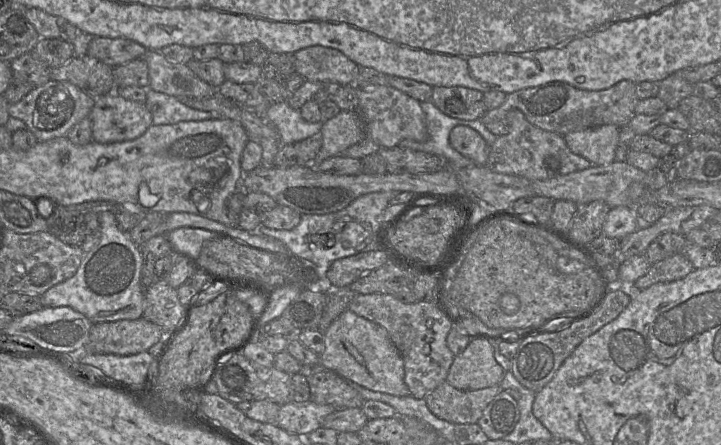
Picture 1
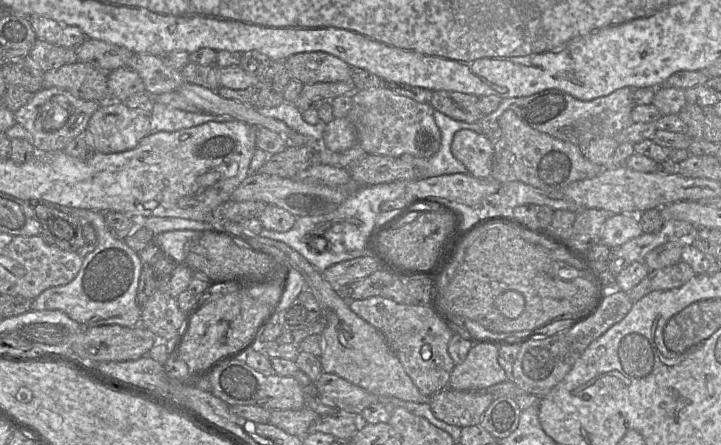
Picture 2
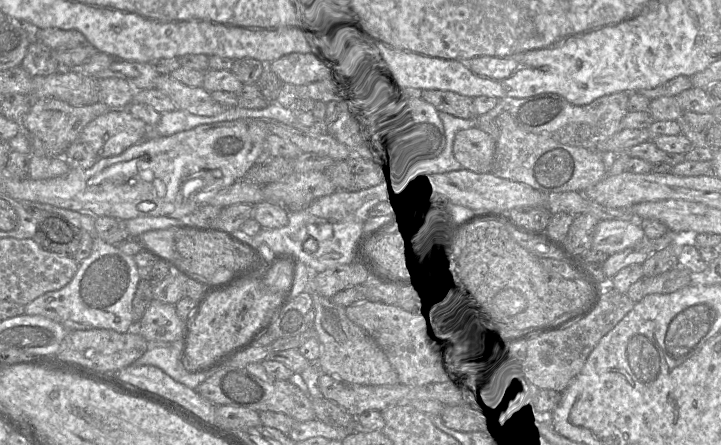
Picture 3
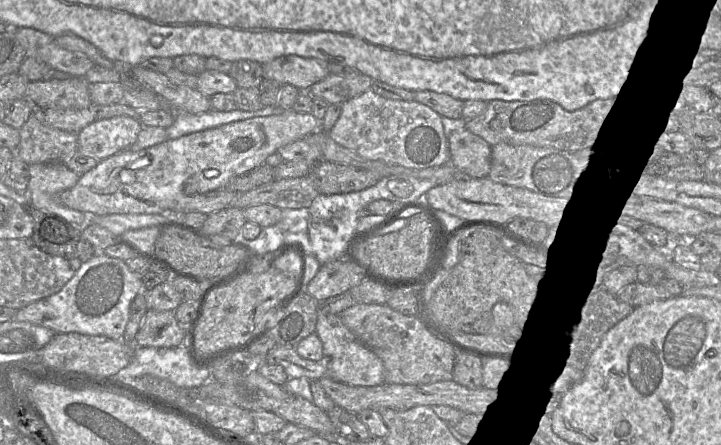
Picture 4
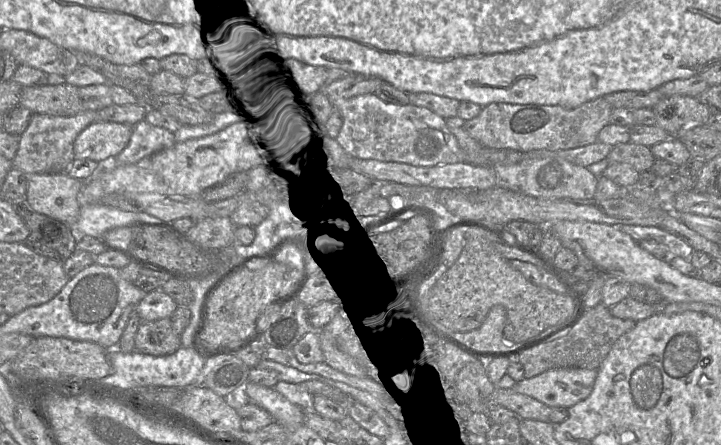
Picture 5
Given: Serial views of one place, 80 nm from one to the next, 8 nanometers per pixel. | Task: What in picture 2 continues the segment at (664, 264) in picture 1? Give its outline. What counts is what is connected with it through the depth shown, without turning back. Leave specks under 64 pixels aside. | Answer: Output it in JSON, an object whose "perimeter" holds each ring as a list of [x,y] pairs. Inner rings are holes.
{"perimeter":[[[684,261],[670,267],[649,271],[649,273],[629,292],[632,302],[637,302],[653,291],[680,288],[695,276],[692,268]]]}

